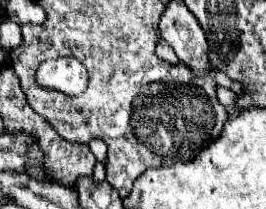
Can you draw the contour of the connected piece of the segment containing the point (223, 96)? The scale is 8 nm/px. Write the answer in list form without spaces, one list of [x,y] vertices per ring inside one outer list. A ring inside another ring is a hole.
[[[217,85],[216,87],[217,98],[219,102],[230,109],[233,108],[236,112],[239,112],[237,108],[235,108],[236,102],[236,94],[228,88]]]

